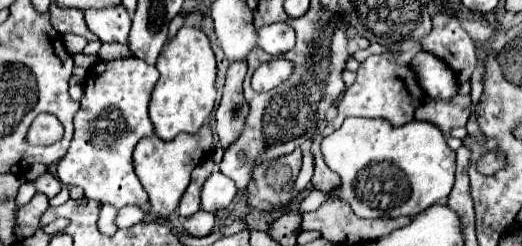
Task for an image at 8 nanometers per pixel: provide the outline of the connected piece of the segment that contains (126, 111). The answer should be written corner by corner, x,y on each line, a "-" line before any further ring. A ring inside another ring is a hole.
136,57
100,61
90,69
80,109
74,117
70,149
56,165
56,175
64,185
78,185
86,197
118,209
126,205
148,205
148,195
132,171
132,151
140,139
154,133
148,119
148,103
156,81
158,69

